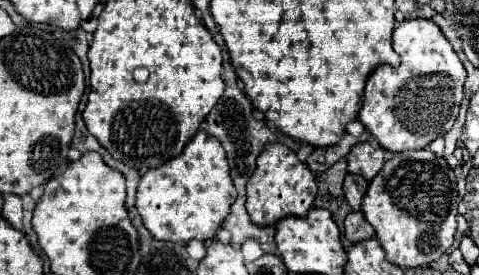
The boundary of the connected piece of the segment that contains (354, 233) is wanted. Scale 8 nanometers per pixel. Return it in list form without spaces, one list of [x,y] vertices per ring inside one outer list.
[[[349,212],[345,218],[345,238],[351,242],[361,242],[367,238],[373,238],[375,230],[365,220],[363,212]]]

